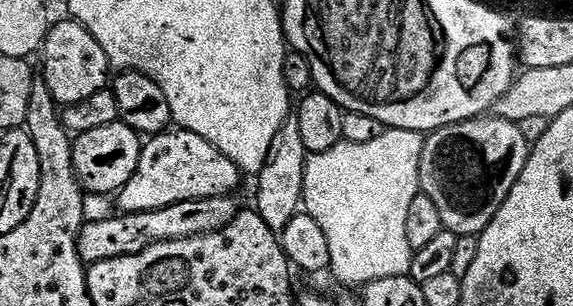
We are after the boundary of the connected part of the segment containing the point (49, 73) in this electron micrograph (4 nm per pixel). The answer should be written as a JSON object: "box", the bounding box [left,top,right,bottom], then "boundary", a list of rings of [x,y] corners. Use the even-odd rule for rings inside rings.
{"box":[42,20,110,108],"boundary":[[[67,20],[51,27],[48,38],[42,47],[44,54],[44,78],[46,89],[52,98],[64,108],[83,104],[96,94],[107,91],[110,86],[110,59],[107,50],[90,33],[83,22]]]}

